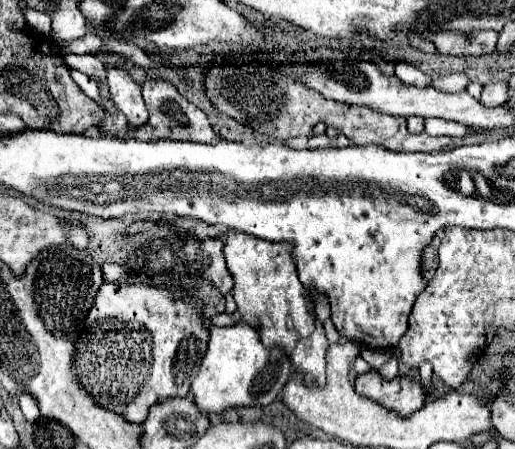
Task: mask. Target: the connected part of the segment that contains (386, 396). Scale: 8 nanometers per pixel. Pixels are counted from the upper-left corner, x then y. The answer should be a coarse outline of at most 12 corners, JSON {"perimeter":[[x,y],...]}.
{"perimeter":[[407,374],[357,378],[355,390],[391,410],[419,410],[427,398]]}

